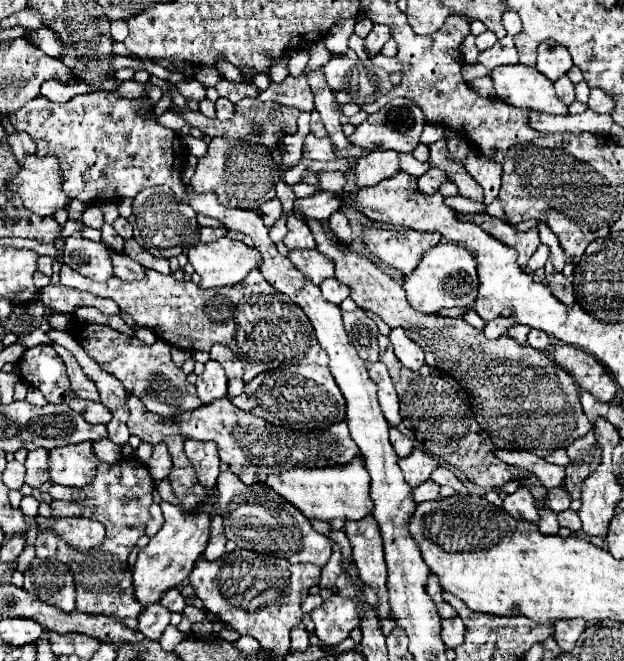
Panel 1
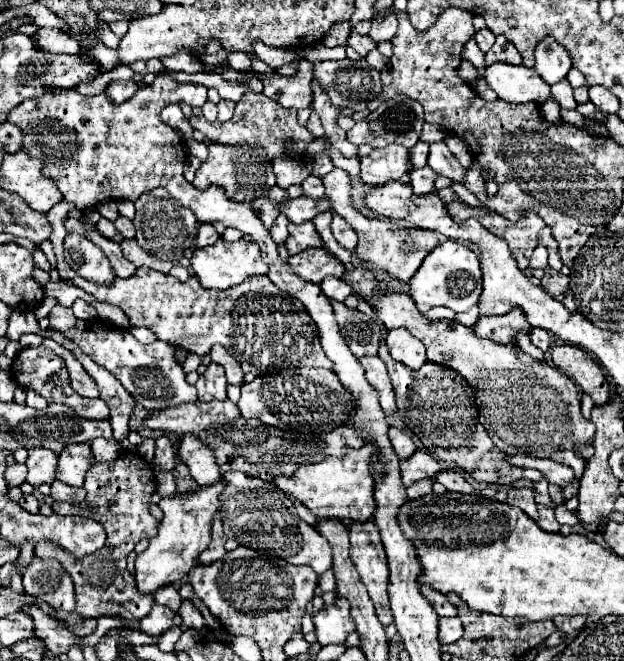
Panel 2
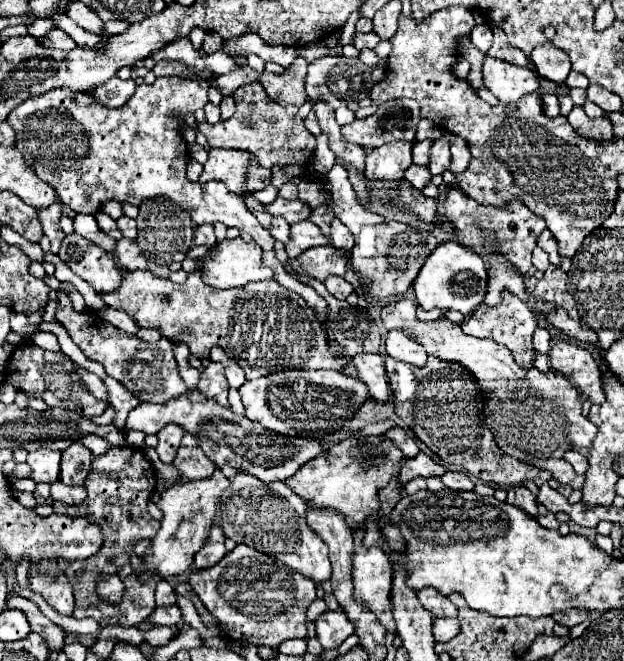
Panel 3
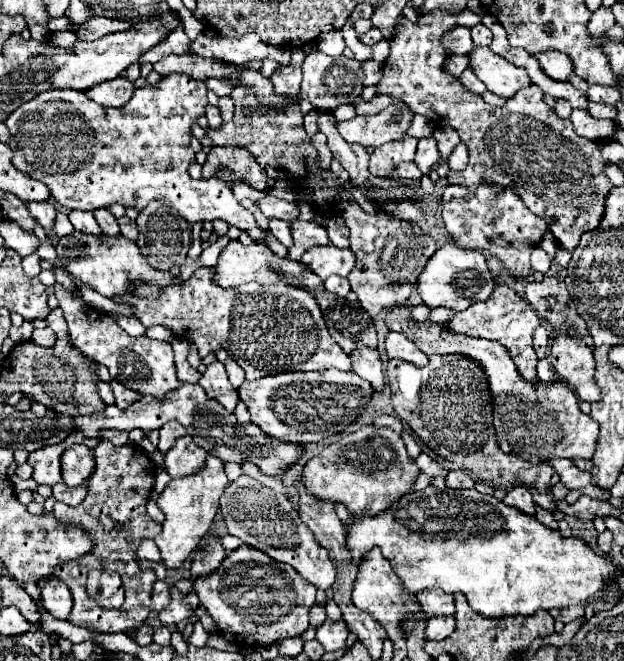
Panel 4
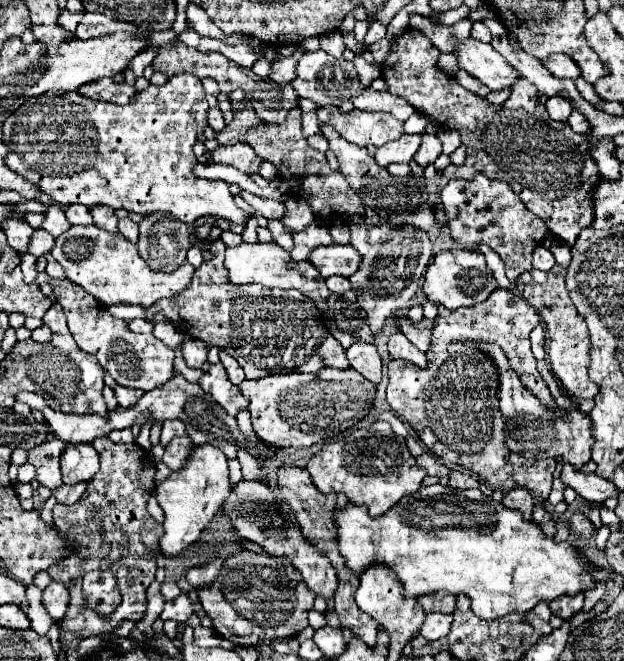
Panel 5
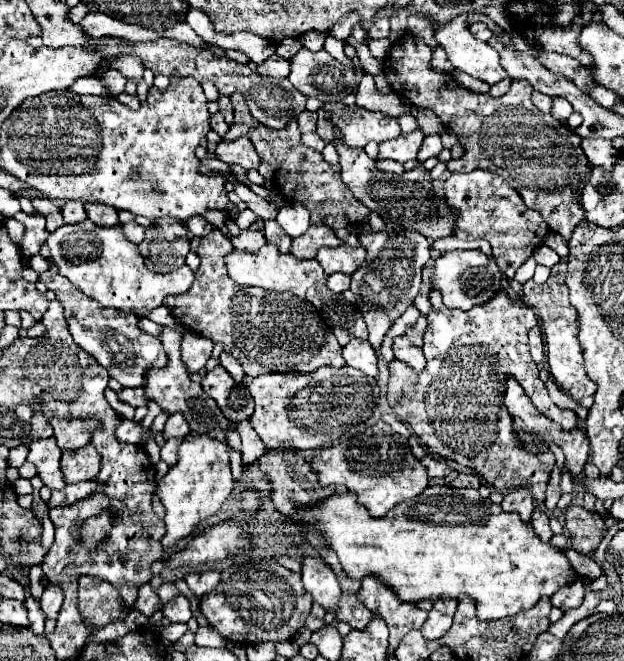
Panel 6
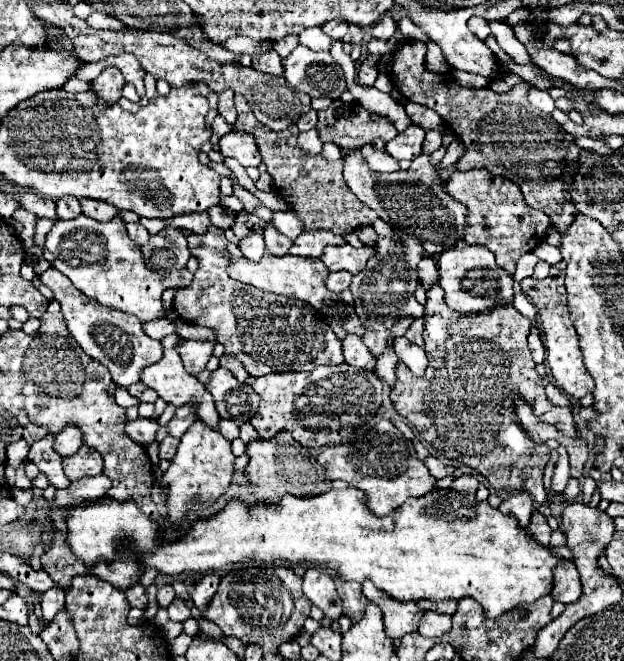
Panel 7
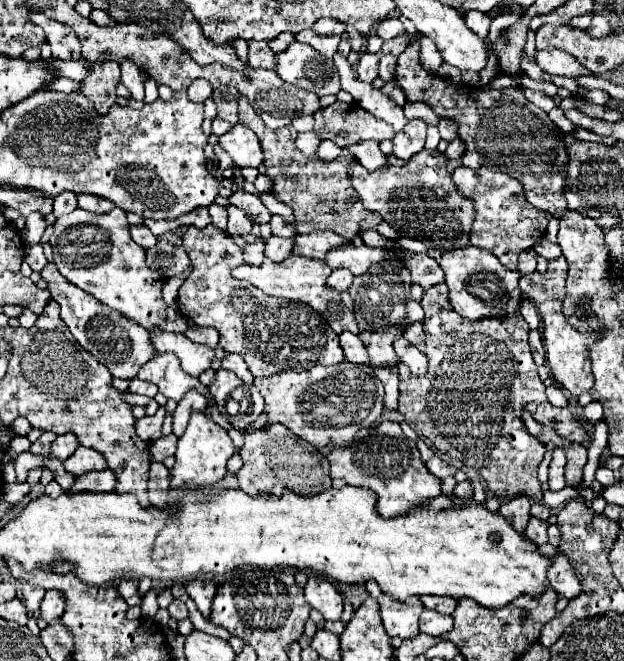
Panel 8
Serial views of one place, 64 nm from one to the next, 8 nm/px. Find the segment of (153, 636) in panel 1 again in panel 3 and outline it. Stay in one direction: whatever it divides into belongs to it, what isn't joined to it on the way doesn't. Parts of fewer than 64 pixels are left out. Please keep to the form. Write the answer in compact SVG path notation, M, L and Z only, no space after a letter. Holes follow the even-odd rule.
M170 606L170 608L156 608L146 622L150 622L152 626L176 626L178 620L182 618L180 608L178 606Z

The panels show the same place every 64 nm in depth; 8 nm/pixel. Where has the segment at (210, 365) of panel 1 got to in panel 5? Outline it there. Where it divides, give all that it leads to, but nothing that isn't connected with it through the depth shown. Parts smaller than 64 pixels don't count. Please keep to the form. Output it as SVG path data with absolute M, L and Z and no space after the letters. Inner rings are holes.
M218 362L218 364L212 364L204 376L198 380L198 384L202 386L202 390L206 394L210 394L230 416L236 416L240 410L246 410L248 408L248 400L240 394L240 388L234 386L226 372L224 372L224 366Z

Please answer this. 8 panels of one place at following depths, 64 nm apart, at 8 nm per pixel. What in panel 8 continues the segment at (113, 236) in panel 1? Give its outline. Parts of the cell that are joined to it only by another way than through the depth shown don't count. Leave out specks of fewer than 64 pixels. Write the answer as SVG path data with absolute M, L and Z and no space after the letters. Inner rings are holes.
M78 194L78 206L86 212L92 212L92 214L108 214L114 208L112 202L92 196L92 194Z

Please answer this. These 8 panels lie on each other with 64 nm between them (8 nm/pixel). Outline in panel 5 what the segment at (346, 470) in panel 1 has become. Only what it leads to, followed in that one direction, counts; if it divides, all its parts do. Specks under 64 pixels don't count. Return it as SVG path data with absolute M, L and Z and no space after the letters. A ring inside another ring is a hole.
M374 422L366 428L352 430L342 440L326 444L310 458L306 470L320 492L342 492L350 504L366 506L370 516L388 512L402 496L416 492L426 476L424 468L420 468L416 458L408 452L404 438L396 436L386 422Z

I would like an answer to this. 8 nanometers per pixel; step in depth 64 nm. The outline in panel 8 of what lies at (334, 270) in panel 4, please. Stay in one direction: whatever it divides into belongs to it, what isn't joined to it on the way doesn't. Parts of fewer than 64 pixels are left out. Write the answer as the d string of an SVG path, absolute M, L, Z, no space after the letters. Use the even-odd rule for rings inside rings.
M348 244L348 246L340 246L340 248L334 248L332 252L328 252L324 262L332 270L348 268L354 276L360 276L370 268L370 264L384 260L384 256L386 256L384 248L370 248L370 246L356 248L352 244Z

